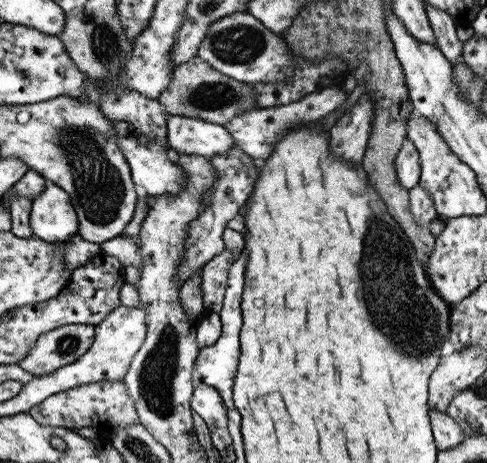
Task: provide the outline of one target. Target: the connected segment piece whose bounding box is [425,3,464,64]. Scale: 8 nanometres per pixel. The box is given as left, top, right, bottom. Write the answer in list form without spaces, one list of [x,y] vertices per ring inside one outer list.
[[[428,3],[425,4],[425,11],[437,38],[436,46],[452,64],[464,63],[463,42],[456,36],[458,24],[449,14],[430,6]]]

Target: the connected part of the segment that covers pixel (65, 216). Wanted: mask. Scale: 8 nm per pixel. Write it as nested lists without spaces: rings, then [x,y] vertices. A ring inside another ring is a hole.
[[[46,179],[45,189],[32,200],[29,216],[33,236],[56,243],[78,234],[79,220],[69,194]]]

